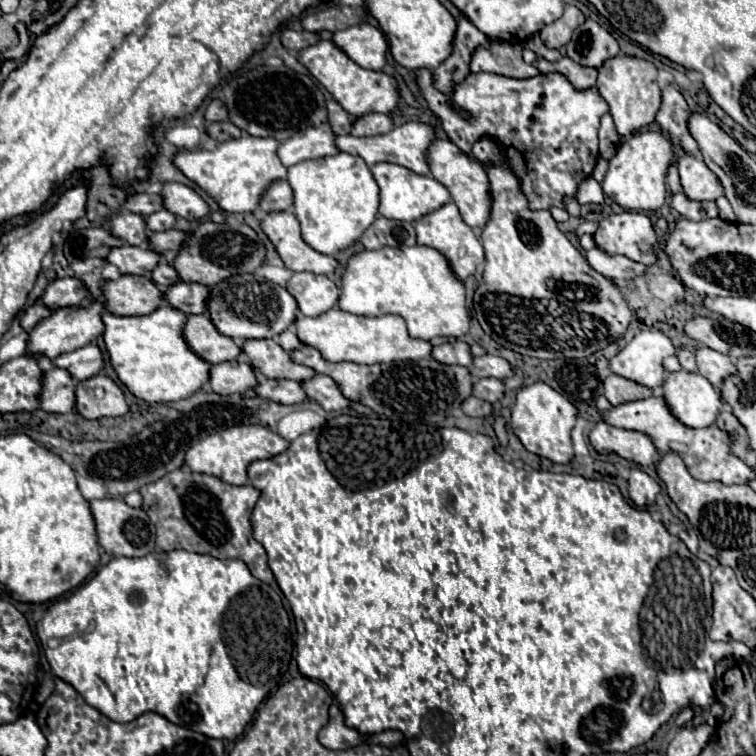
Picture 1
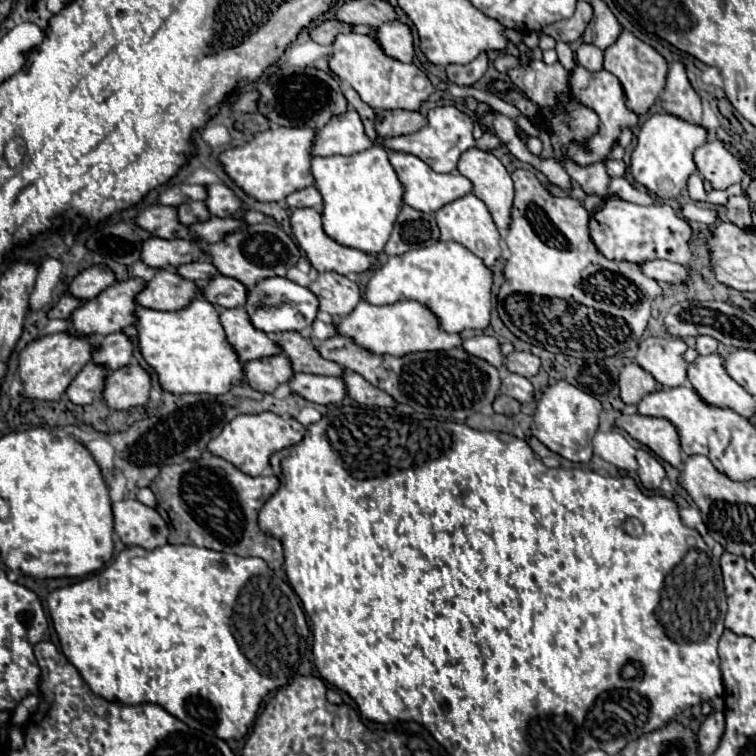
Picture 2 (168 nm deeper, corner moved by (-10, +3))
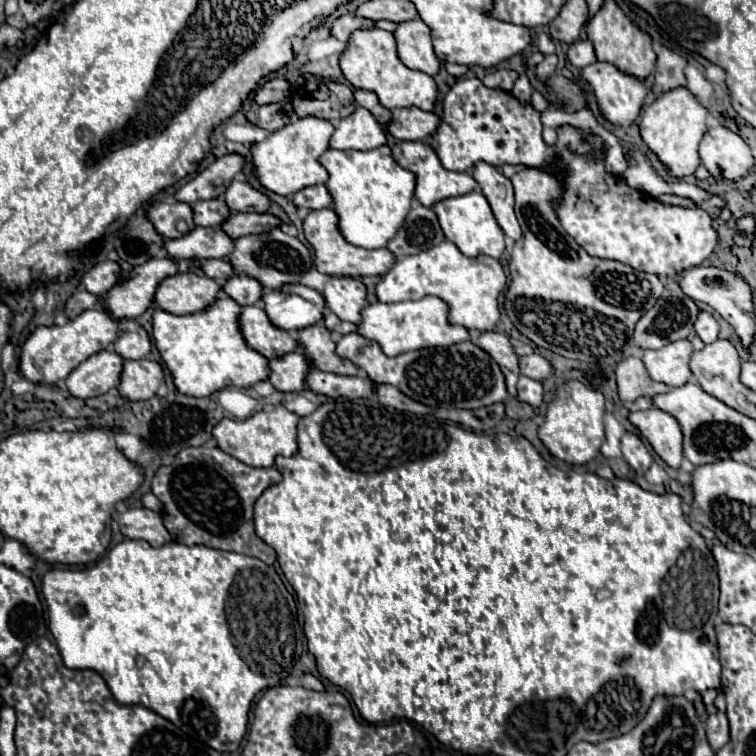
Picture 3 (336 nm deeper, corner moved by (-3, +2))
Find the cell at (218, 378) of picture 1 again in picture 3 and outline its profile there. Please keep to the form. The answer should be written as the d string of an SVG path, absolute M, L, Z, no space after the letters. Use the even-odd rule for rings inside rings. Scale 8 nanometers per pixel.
M291 352L281 358L269 360L271 384L281 392L301 392L305 388L305 378L311 372L311 360L301 352Z

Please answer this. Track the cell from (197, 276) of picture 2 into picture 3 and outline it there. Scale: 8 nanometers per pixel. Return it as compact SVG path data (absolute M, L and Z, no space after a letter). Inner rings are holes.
M223 258L205 260L205 262L201 264L201 270L203 270L207 276L215 278L221 286L235 274L235 270L233 270L233 266L229 264L229 260L223 260Z

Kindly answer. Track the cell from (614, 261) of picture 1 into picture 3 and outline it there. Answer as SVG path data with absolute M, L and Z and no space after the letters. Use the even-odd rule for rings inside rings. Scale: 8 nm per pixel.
M695 266L695 268L685 270L685 272L679 274L679 286L695 302L705 302L713 310L717 310L733 326L735 334L739 336L739 340L743 344L743 350L745 352L749 350L749 346L753 342L753 336L755 336L755 314L753 314L755 306L753 306L751 288L743 280L741 274L729 272L725 268L715 268L715 266Z

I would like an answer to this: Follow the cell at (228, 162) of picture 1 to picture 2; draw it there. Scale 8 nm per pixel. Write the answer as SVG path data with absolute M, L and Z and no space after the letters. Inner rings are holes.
M270 127L264 133L256 133L250 141L240 147L230 147L220 153L218 161L224 173L250 197L260 203L282 203L290 193L310 187L314 183L310 173L310 147L314 129L286 129Z

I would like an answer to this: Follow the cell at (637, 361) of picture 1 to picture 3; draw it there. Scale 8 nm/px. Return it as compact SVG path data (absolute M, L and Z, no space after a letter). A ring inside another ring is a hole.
M677 340L665 344L661 350L645 350L643 364L647 366L653 380L667 386L683 386L693 378L689 368L689 358L693 346L689 340Z

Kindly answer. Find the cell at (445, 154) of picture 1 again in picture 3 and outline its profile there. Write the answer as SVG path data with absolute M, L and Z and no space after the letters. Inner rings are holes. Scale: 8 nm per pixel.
M479 162L479 166L475 166L475 170L471 174L483 188L483 194L489 200L491 210L493 210L499 226L503 228L503 232L507 236L511 236L513 240L519 240L523 236L523 230L521 230L515 210L513 210L515 194L513 194L511 180L505 178L501 172L497 172L495 166L487 166L485 162Z

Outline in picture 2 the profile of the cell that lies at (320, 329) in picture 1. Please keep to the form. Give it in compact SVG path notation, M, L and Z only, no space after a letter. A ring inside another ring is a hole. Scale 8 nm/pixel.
M360 301L352 313L336 317L334 325L338 329L338 335L352 339L358 347L374 355L404 357L408 353L418 353L418 351L446 351L462 343L460 335L450 335L438 329L436 317L418 301L400 301L384 307Z

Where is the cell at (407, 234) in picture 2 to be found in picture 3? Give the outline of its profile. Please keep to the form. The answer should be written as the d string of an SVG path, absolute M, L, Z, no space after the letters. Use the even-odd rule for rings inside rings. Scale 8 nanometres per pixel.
M415 202L399 234L387 244L387 248L397 258L405 258L409 254L419 254L423 250L429 250L441 244L443 240L445 234L439 226L437 214L431 208Z

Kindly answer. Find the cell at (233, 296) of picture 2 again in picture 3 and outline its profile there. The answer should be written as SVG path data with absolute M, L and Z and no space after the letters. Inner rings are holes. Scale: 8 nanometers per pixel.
M235 274L231 276L223 290L235 298L241 306L247 306L247 304L259 304L261 302L261 296L263 296L263 284L247 274Z

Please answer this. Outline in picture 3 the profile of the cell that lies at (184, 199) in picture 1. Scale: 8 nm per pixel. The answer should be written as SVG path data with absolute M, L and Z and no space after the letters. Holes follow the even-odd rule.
M235 180L227 188L225 198L227 198L227 204L231 206L231 212L267 212L271 206L271 200L265 192L241 180Z

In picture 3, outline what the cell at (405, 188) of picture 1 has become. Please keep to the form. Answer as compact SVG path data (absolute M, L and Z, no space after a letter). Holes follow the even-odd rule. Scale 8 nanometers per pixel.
M397 140L393 144L393 158L399 166L415 172L417 176L417 188L415 188L415 198L423 204L423 206L433 206L435 202L439 200L445 200L445 198L451 198L451 196L461 196L461 194L469 194L473 190L479 188L479 184L475 182L475 178L467 172L451 172L451 170L445 170L439 162L439 156L437 152L431 148L429 142L411 142L411 140Z

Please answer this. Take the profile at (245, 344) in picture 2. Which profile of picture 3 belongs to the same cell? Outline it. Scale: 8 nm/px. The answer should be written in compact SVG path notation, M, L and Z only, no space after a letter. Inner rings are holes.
M245 306L241 312L241 332L251 348L267 358L279 358L283 354L299 350L299 342L287 332L271 324L261 306Z

